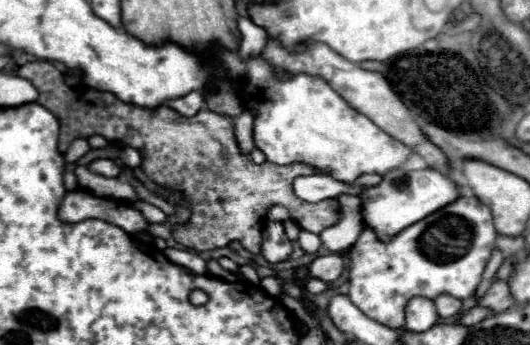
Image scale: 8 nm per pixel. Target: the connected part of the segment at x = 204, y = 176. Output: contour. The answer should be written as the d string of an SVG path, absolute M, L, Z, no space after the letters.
M45 60L19 66L17 76L29 80L37 88L37 104L49 108L51 114L55 114L61 122L61 154L75 138L101 134L107 140L117 140L121 146L139 150L143 158L141 170L147 178L175 192L181 190L191 208L191 218L187 224L177 224L173 228L173 238L189 250L203 252L239 240L245 250L257 254L261 250L259 218L265 218L273 204L285 206L291 214L291 220L295 220L299 228L313 234L333 226L339 218L337 200L321 200L317 204L309 204L301 202L293 194L293 180L303 174L315 174L317 170L299 162L293 166L273 166L271 162L253 164L249 156L239 152L229 116L221 116L211 110L199 110L199 114L193 118L185 118L167 106L145 110L125 104L113 94L105 96L89 88L71 88L65 84L63 74L59 74L61 80L53 78L53 66Z

